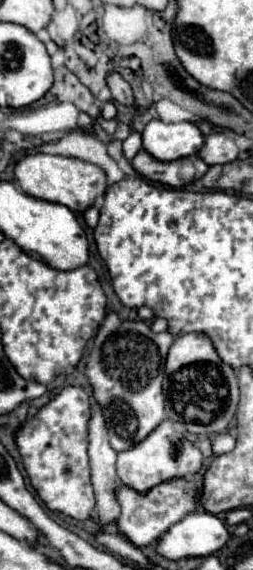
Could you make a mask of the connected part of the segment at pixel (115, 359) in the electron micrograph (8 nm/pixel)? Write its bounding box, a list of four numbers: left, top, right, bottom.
[85,310,175,452]

